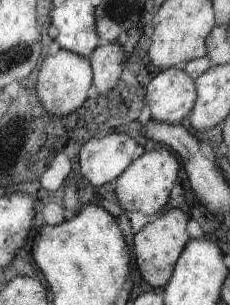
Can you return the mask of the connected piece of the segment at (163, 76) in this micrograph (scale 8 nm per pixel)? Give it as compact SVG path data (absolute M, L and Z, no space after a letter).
M180 67L160 69L146 85L144 105L150 107L152 121L180 125L196 105L196 83Z

